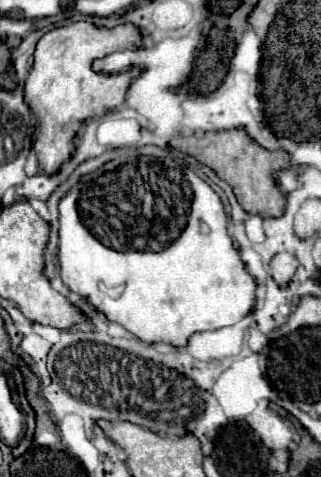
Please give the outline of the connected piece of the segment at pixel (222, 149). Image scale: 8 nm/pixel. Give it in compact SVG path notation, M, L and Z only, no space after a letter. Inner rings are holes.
M229 129L229 131L217 131L217 133L205 133L203 137L179 137L175 139L175 147L199 157L203 165L213 169L219 179L231 185L231 189L237 195L239 205L251 213L261 217L281 217L285 211L285 197L279 191L275 183L275 173L279 169L287 169L291 165L289 155L283 151L267 151L259 147L257 143L249 141L243 129Z

